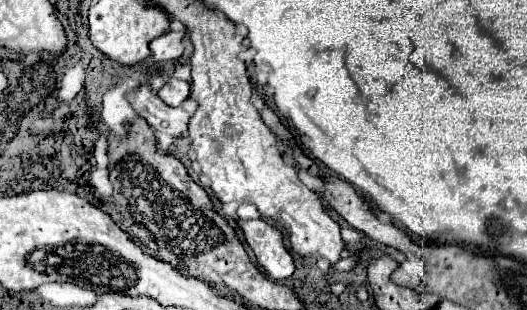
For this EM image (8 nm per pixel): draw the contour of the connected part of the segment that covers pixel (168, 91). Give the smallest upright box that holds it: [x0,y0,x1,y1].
[157,77,189,107]

